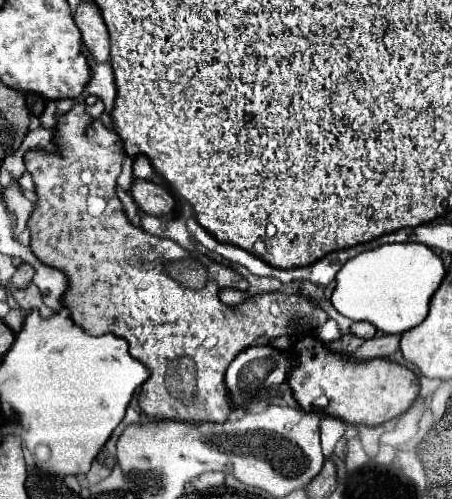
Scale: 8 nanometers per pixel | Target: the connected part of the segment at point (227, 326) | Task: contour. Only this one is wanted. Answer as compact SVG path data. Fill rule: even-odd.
M77 102L67 114L57 114L57 124L53 128L53 140L57 144L57 150L55 152L47 152L47 150L31 150L25 154L25 166L27 166L27 172L33 176L33 182L35 182L35 194L37 194L37 202L35 202L35 208L29 216L29 230L31 230L31 250L33 254L43 262L43 264L49 264L57 270L61 270L67 280L69 280L69 288L65 290L65 296L61 298L63 306L69 310L73 322L77 322L77 326L81 326L83 330L87 330L89 334L107 334L111 332L113 336L121 336L129 342L131 346L131 354L143 362L143 366L149 368L151 376L147 378L147 382L141 386L141 394L139 394L139 408L149 416L163 416L163 418L181 418L181 420L193 420L193 422L199 422L199 420L211 420L211 422L223 422L227 416L229 416L229 404L225 402L225 382L223 382L223 376L225 376L225 370L229 366L229 362L245 348L249 348L257 338L277 338L277 336L283 336L283 334L289 334L293 328L295 328L295 322L299 324L305 324L307 326L321 326L325 320L327 320L327 312L317 306L313 300L309 300L307 296L301 296L301 294L281 294L281 292L265 292L265 294L255 294L251 298L247 298L245 302L237 304L237 306L227 306L219 300L217 292L219 288L227 286L227 288L237 288L237 290L247 290L247 280L237 274L229 264L219 264L217 260L205 256L205 254L199 254L199 252L187 252L185 248L177 246L173 240L167 240L167 238L157 238L157 236L151 236L149 232L133 226L127 216L125 216L125 210L121 206L121 200L117 198L115 194L115 186L117 186L117 176L121 172L121 160L123 160L123 142L121 138L117 138L117 134L109 128L105 128L101 124L101 120L93 120L87 116L85 112L85 104L83 102ZM97 199L97 204L100 202L101 214L99 216L91 216L87 212L87 200Z

